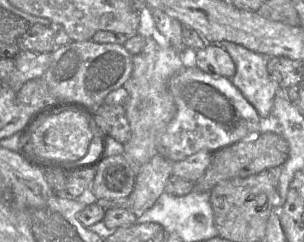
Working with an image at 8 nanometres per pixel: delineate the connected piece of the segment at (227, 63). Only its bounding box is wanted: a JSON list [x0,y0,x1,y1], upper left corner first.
[192,43,236,79]

